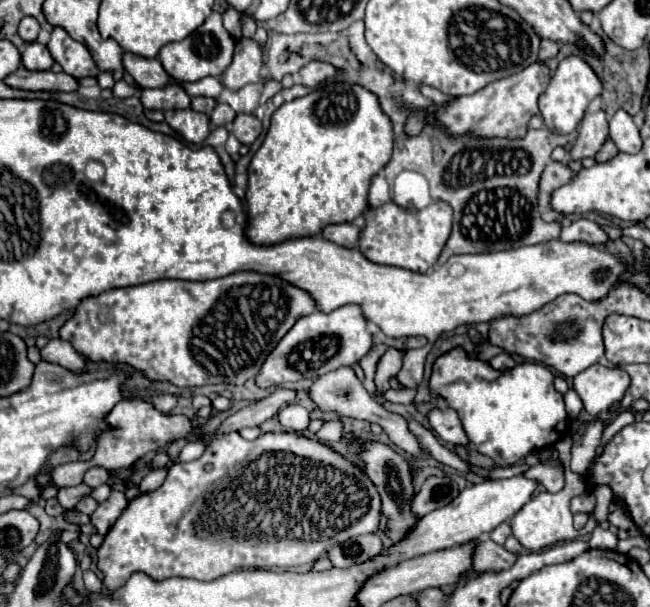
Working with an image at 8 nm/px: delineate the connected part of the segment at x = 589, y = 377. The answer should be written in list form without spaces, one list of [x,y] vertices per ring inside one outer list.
[[[592,365],[574,377],[574,391],[584,401],[584,409],[596,417],[620,401],[630,387],[630,375],[620,367]]]

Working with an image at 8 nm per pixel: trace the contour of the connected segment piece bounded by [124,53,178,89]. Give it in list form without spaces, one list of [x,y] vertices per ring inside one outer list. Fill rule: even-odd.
[[[124,53],[124,67],[126,67],[126,71],[136,79],[136,83],[138,83],[138,87],[168,87],[168,85],[172,85],[172,83],[178,83],[178,81],[174,81],[166,71],[164,71],[164,67],[162,67],[162,63],[158,61],[158,59],[144,59],[144,57],[138,57],[138,55],[134,55],[134,53]]]

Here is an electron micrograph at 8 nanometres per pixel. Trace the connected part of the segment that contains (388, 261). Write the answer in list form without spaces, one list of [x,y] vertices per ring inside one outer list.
[[[388,201],[376,209],[366,209],[364,221],[366,225],[358,241],[358,249],[364,253],[364,257],[372,259],[372,263],[426,273],[438,261],[452,231],[452,207],[448,207],[444,201],[434,201],[420,211],[410,211],[398,207],[394,201]]]

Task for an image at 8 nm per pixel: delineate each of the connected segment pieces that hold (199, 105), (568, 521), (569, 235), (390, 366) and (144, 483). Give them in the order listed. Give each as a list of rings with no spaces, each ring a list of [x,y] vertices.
[[[192,97],[190,109],[194,109],[194,111],[202,111],[202,113],[210,115],[212,109],[214,109],[214,105],[216,105],[216,99],[208,99],[208,97]]]
[[[565,435],[554,445],[554,449],[558,451],[559,459],[565,469],[565,485],[560,493],[548,493],[542,491],[538,493],[530,503],[526,503],[512,519],[510,519],[510,527],[512,527],[512,535],[520,541],[520,545],[528,551],[540,551],[544,547],[550,547],[558,541],[570,541],[578,537],[578,531],[572,527],[572,513],[570,513],[570,499],[584,493],[586,484],[584,479],[570,470],[572,438]]]
[[[582,217],[582,219],[572,221],[570,227],[562,227],[562,235],[560,235],[560,239],[566,241],[566,243],[584,241],[584,243],[598,245],[598,243],[608,241],[608,235],[600,229],[600,225],[596,225],[594,221],[588,221],[588,219]]]
[[[388,349],[388,353],[380,359],[378,363],[378,371],[376,371],[376,395],[380,397],[380,391],[388,391],[390,389],[390,379],[400,371],[402,367],[402,357],[404,357],[404,351],[398,351],[398,349]]]
[[[162,467],[162,469],[150,471],[150,473],[148,473],[148,475],[146,475],[146,477],[140,481],[140,485],[138,485],[140,493],[148,493],[148,491],[158,489],[158,487],[164,483],[166,475],[168,475],[168,467]]]

